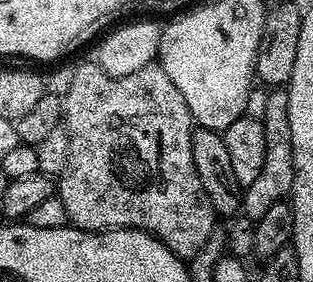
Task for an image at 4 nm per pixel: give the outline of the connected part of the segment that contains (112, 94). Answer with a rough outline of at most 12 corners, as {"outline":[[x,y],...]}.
{"outline":[[85,62],[56,197],[196,259],[215,215],[160,64]]}

